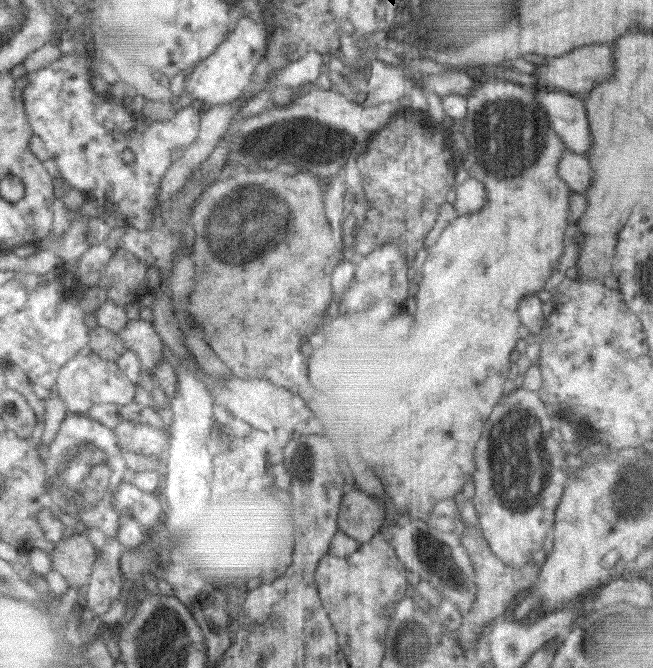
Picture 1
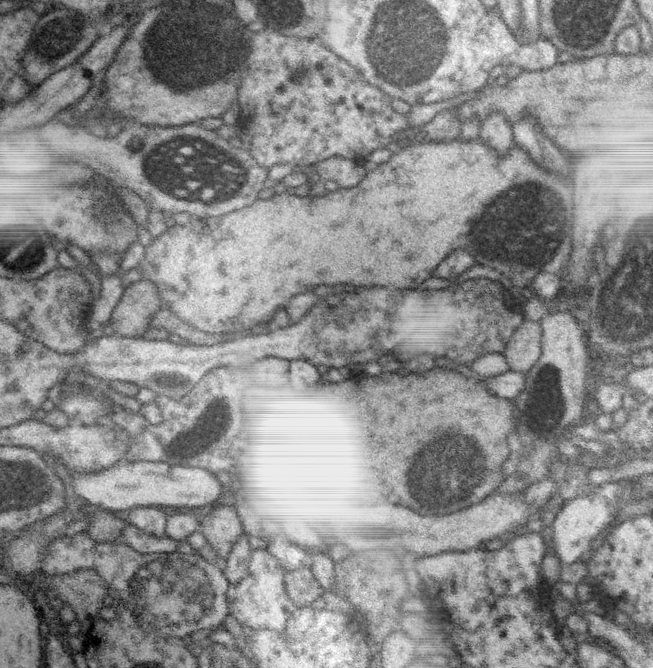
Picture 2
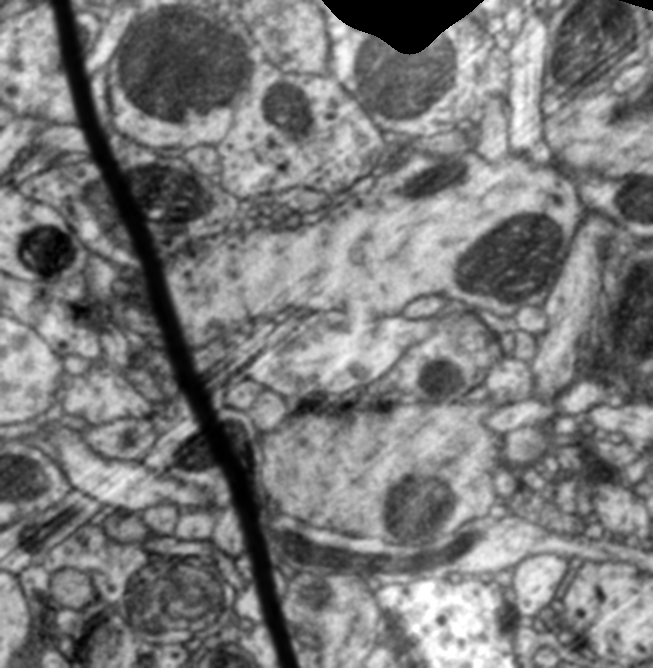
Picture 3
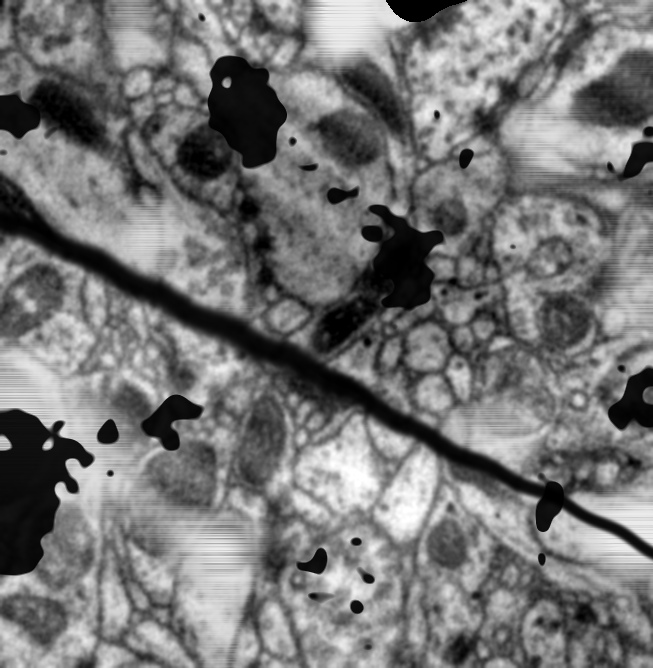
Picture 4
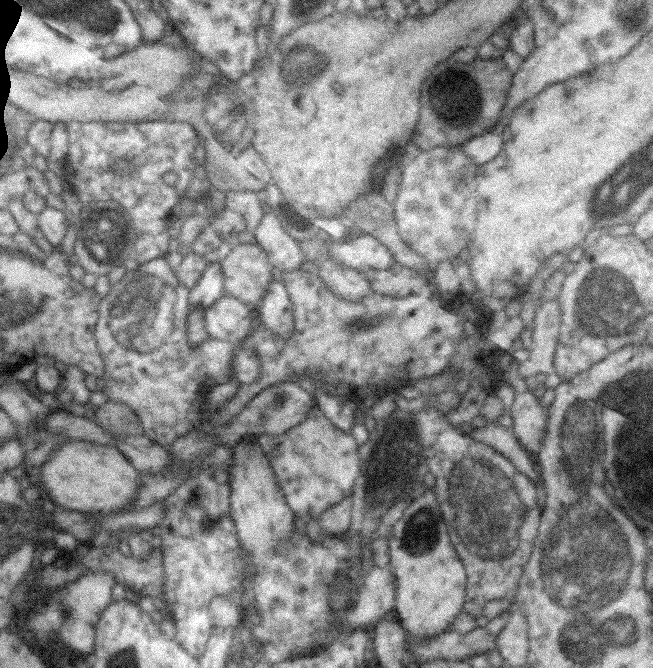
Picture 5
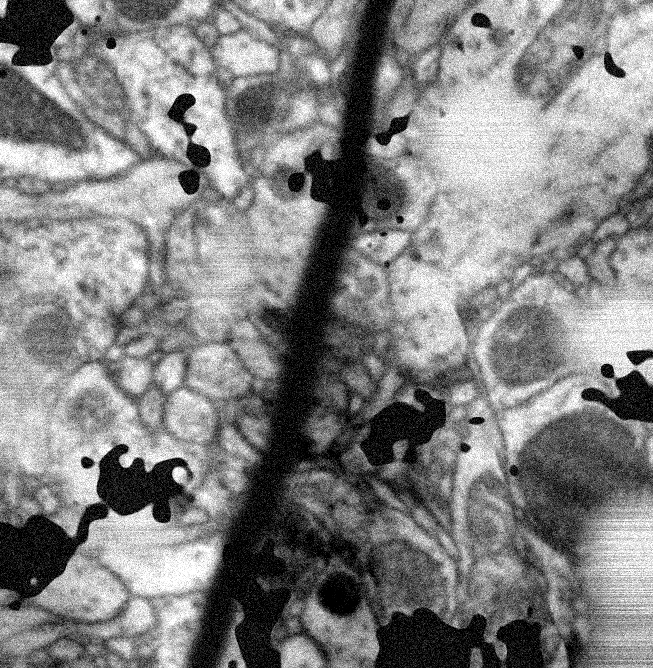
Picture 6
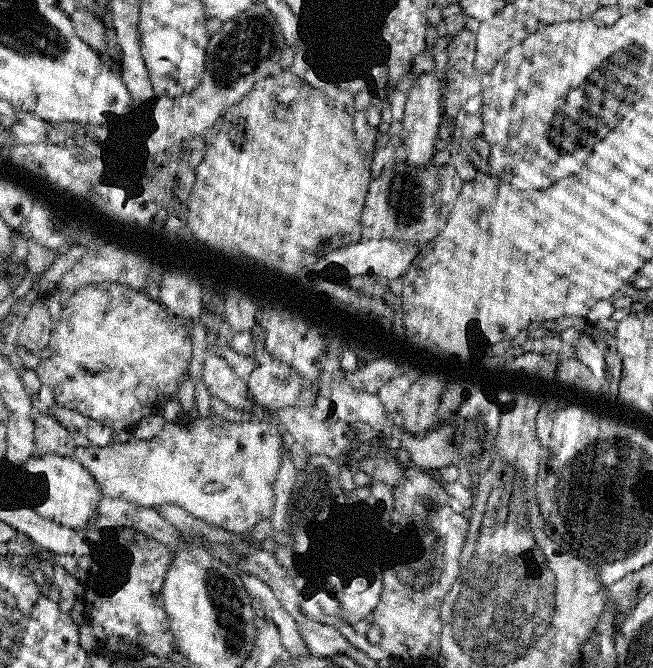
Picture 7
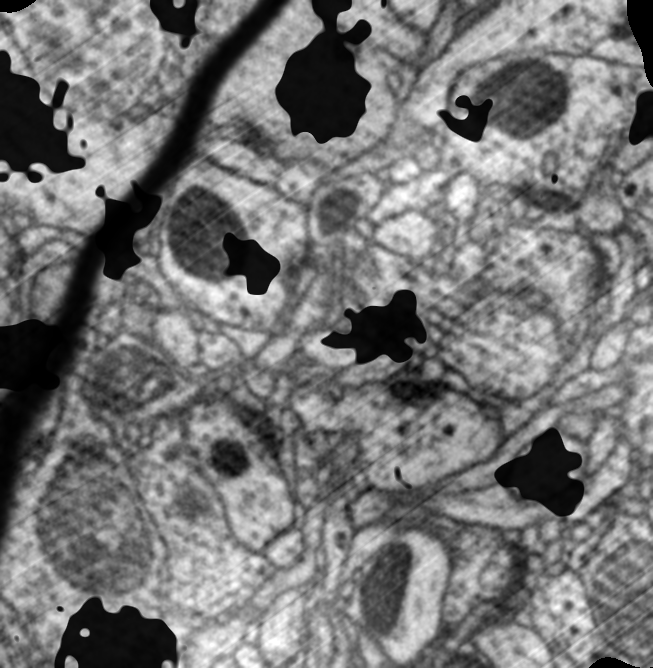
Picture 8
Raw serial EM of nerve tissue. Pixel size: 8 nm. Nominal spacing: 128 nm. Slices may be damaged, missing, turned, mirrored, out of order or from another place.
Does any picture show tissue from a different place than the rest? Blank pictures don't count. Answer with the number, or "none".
none

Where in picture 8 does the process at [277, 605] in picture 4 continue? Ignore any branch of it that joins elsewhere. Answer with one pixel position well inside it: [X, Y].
[285, 551]

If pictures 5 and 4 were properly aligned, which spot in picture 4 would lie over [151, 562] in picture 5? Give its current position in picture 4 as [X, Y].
[493, 601]

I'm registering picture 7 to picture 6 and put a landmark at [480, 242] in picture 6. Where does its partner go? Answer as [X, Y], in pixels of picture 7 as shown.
[495, 302]

